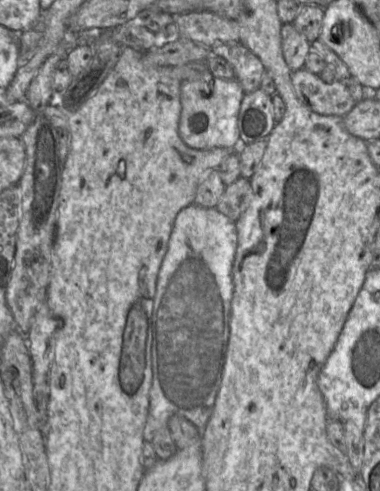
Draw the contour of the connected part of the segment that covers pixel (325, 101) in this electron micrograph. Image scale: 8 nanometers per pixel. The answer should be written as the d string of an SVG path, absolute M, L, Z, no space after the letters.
M305 67L292 71L291 80L298 99L318 114L344 117L356 104L340 81L328 84Z

